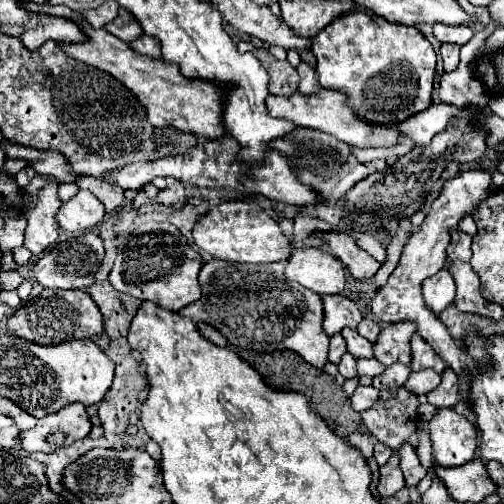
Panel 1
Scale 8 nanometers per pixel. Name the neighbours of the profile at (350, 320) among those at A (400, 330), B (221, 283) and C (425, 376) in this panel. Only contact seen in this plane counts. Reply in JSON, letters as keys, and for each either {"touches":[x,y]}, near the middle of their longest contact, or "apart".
{"A":"apart","B":{"touches":[323,318]},"C":"apart"}

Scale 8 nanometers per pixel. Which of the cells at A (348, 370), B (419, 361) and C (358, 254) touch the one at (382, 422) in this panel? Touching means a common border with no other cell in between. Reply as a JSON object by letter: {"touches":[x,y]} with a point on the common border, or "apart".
{"A":"apart","B":"apart","C":"apart"}

